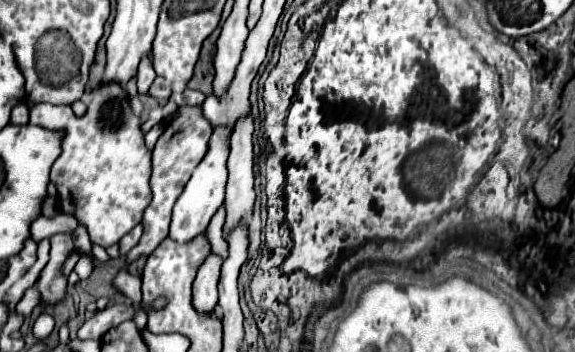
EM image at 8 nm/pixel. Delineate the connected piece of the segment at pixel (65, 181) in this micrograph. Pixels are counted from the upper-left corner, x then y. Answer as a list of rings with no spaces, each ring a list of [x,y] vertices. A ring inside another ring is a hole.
[[[104,84],[104,86],[94,88],[92,92],[94,92],[94,100],[90,102],[88,112],[86,112],[82,118],[78,118],[78,116],[72,112],[72,108],[70,108],[70,106],[36,104],[34,108],[30,108],[30,122],[28,122],[28,124],[42,126],[42,128],[48,128],[48,130],[62,130],[62,132],[64,132],[64,142],[62,142],[60,158],[56,158],[56,162],[52,164],[52,170],[50,170],[50,180],[58,186],[58,196],[60,196],[62,212],[76,216],[76,218],[78,218],[78,222],[80,222],[80,224],[84,224],[84,226],[88,228],[90,240],[92,240],[92,242],[96,242],[96,244],[100,244],[102,248],[108,248],[108,246],[112,246],[112,244],[118,244],[118,242],[120,242],[120,238],[122,238],[124,234],[128,234],[136,224],[140,224],[142,214],[144,214],[144,208],[150,204],[152,194],[150,194],[150,184],[148,184],[148,180],[150,180],[150,170],[152,170],[152,160],[150,160],[150,158],[152,158],[152,152],[150,152],[150,150],[146,148],[146,144],[144,144],[144,134],[142,134],[142,130],[140,130],[140,120],[134,116],[132,108],[130,108],[130,104],[128,104],[128,100],[126,100],[126,90],[124,90],[122,86],[118,86],[118,84]]]

